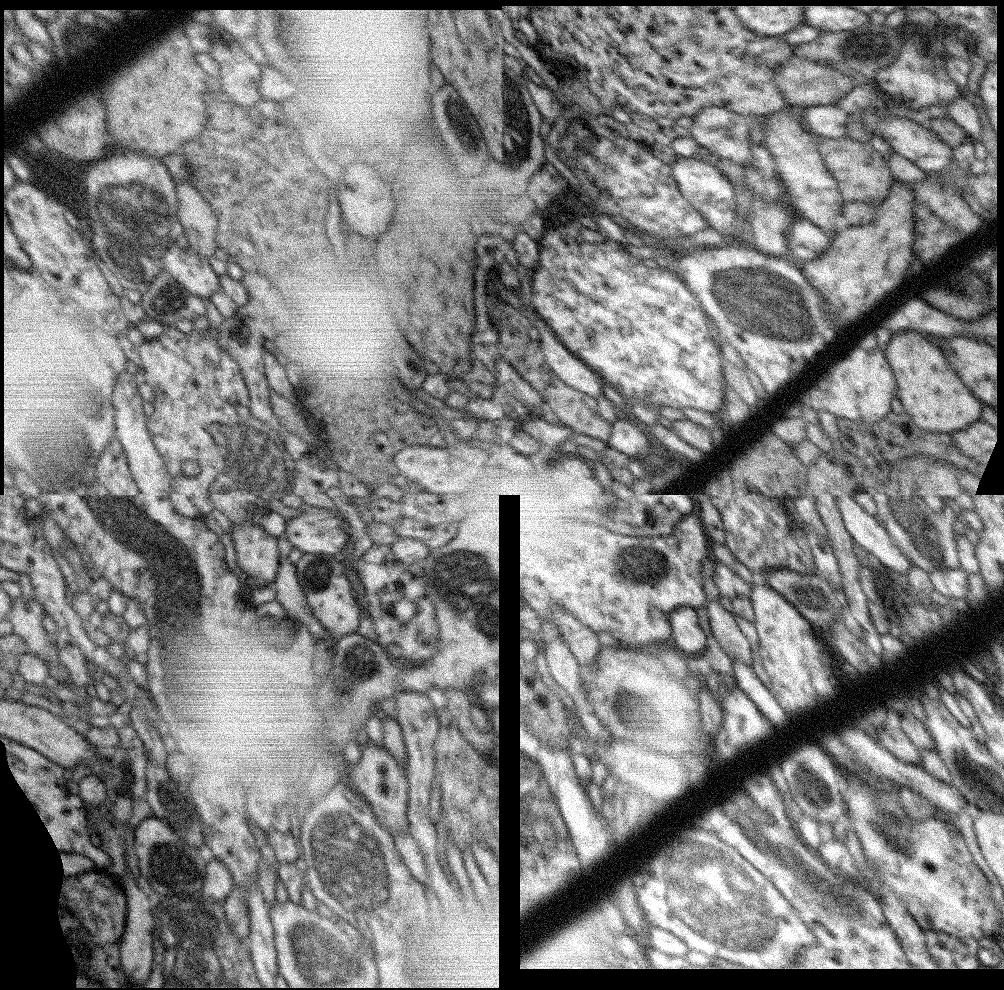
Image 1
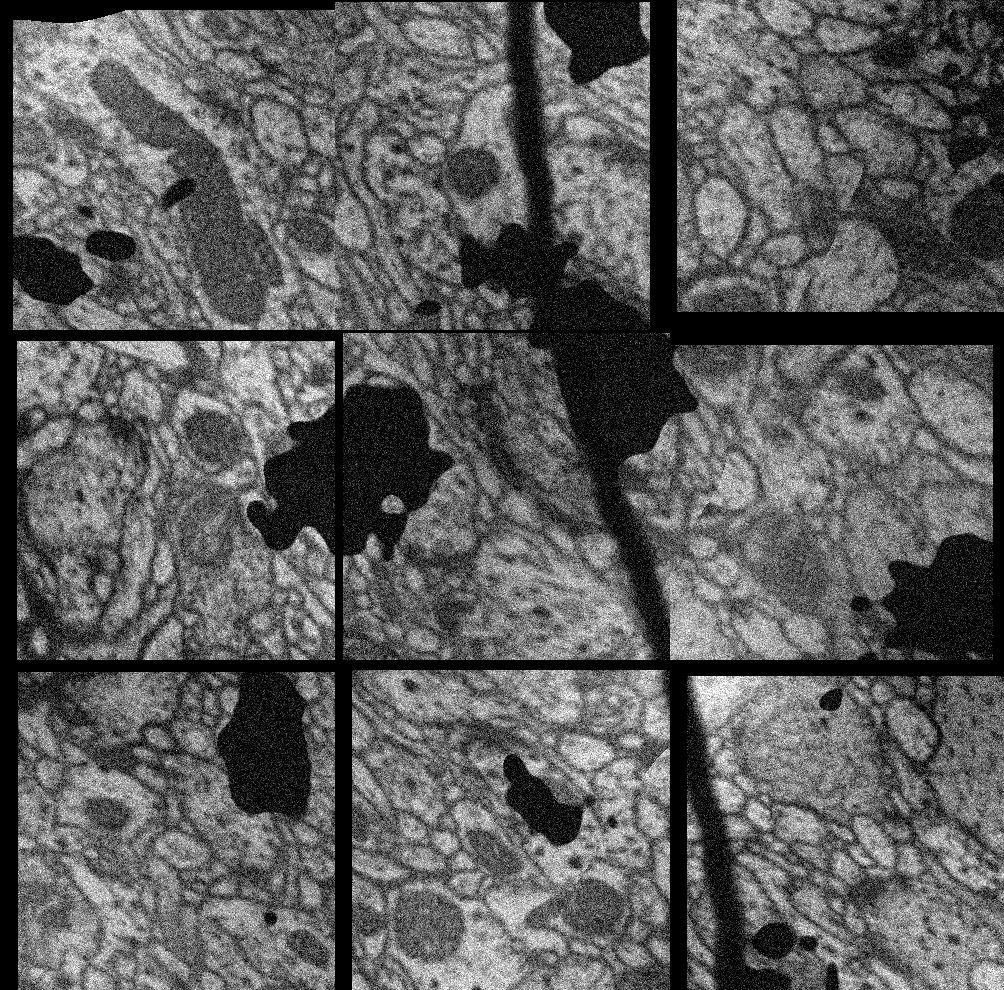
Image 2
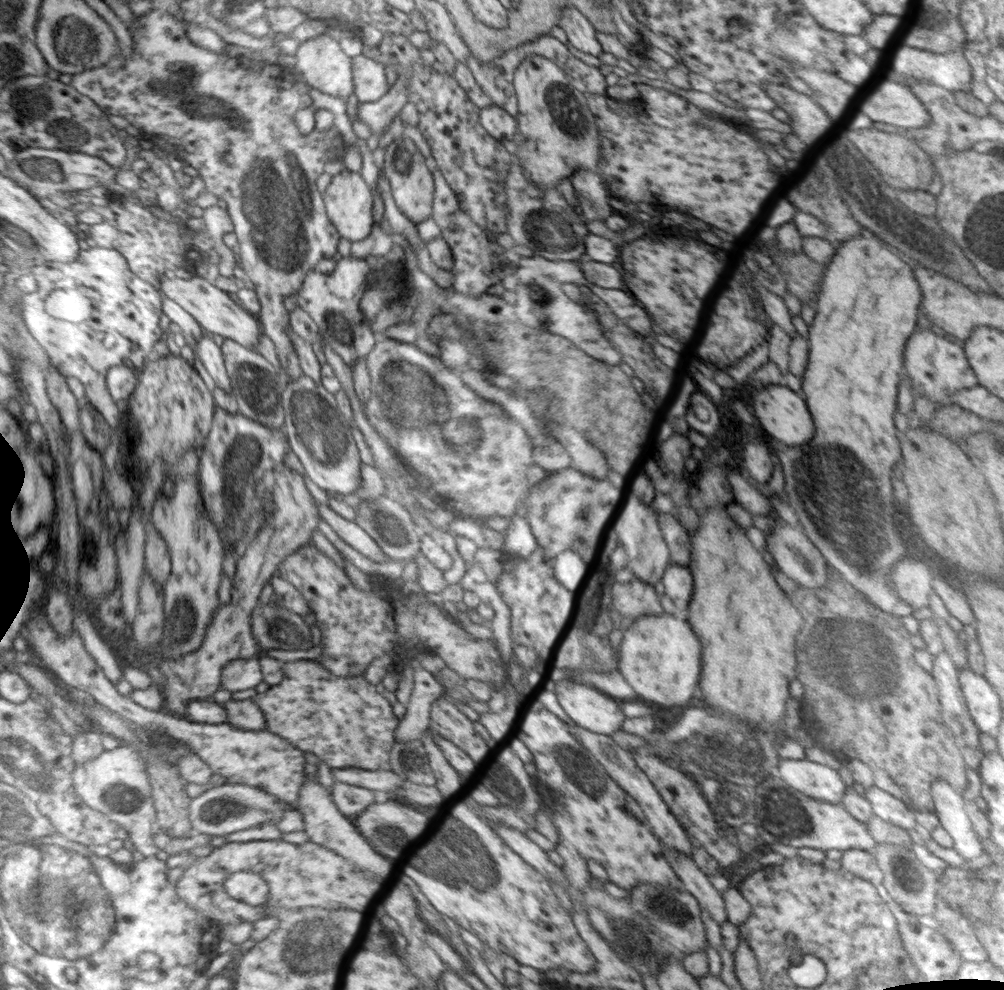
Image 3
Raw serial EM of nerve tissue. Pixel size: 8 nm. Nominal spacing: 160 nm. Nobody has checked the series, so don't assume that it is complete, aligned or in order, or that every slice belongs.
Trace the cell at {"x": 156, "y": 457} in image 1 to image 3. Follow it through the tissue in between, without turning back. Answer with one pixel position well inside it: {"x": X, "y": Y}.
{"x": 693, "y": 881}

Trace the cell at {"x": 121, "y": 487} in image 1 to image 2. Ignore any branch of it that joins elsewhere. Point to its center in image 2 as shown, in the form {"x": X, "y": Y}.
{"x": 648, "y": 904}

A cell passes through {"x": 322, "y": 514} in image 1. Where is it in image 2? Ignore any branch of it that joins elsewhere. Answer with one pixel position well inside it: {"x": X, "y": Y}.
{"x": 328, "y": 131}

